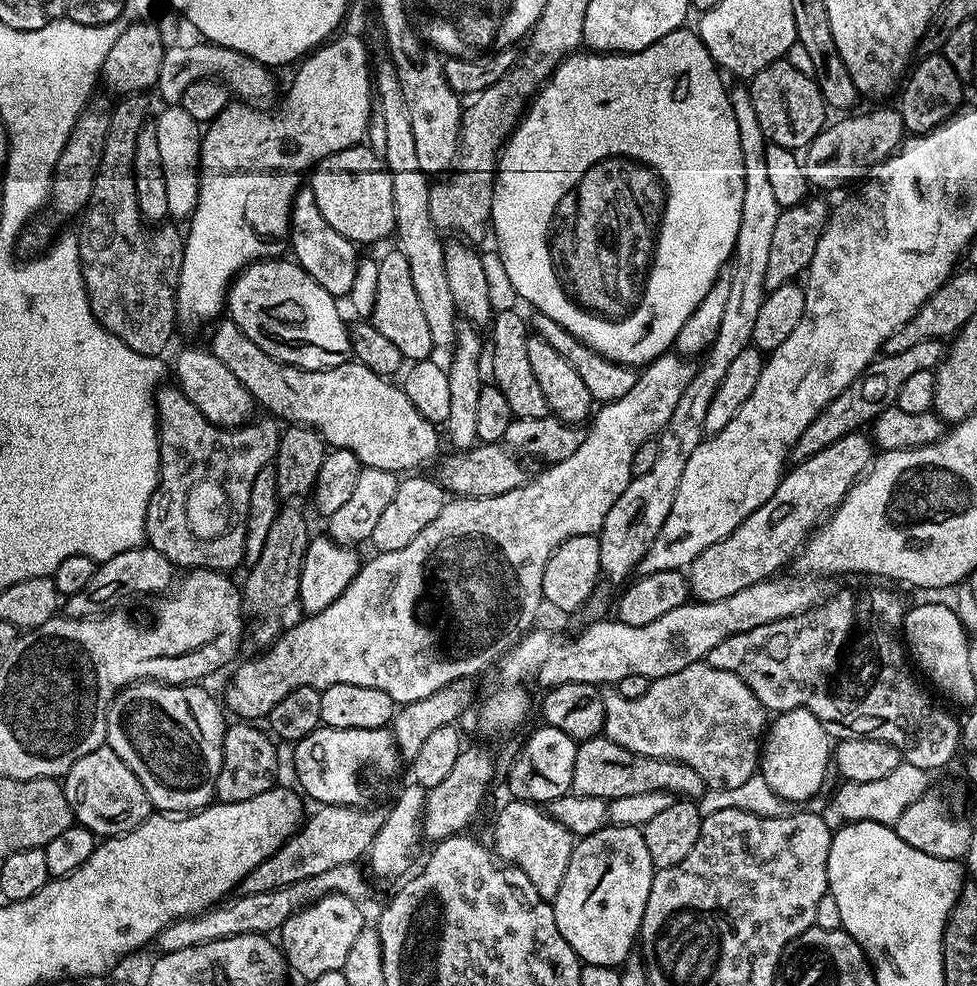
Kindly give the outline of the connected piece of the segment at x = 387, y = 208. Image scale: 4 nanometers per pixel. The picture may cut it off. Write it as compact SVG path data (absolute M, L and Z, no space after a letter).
M367 146L338 150L311 169L310 186L322 218L357 246L376 244L395 233L394 186L385 162Z

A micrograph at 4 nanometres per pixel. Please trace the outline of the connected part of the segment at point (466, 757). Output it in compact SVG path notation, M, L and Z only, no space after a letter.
M482 746L465 747L458 754L458 762L454 762L454 770L438 782L427 793L427 804L424 807L422 832L432 842L439 842L448 836L454 836L465 831L464 828L476 816L488 786L494 776L494 760L491 754Z

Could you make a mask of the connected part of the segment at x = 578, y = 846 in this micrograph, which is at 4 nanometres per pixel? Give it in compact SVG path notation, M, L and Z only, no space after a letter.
M612 824L575 841L566 878L550 902L554 922L584 964L616 968L633 955L654 869L639 827Z

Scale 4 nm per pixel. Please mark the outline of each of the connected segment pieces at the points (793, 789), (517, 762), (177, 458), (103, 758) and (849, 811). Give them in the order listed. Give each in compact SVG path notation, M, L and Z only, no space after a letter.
M795 708L779 713L771 721L762 740L758 772L764 777L766 786L780 799L808 802L821 795L820 787L824 784L824 775L830 772L830 757L833 752L824 724L818 722L818 718L810 714L810 710Z
M539 727L529 734L528 741L512 760L512 769L508 772L507 795L514 800L529 800L531 804L548 806L552 800L572 792L577 741L571 740L557 728Z
M161 387L154 397L156 405L156 419L158 421L158 435L160 437L160 481L156 484L156 489L152 491L152 497L146 510L146 522L144 523L144 535L147 543L158 554L162 554L171 564L180 570L191 570L194 568L209 568L215 572L225 574L231 573L231 568L241 567L244 558L244 539L248 529L248 507L250 506L250 486L254 486L254 478L258 478L258 470L269 467L276 458L276 451L279 448L282 428L275 419L264 418L261 424L249 422L238 428L220 428L212 424L203 416L195 406L192 405L179 387Z
M107 746L86 754L86 758L78 758L78 762L64 773L62 787L75 823L89 828L97 838L122 836L150 815L148 795L142 790L142 782L138 782L134 770L130 770L130 766L126 766L126 762Z
M901 762L892 773L886 774L886 778L878 778L878 782L841 783L841 788L833 794L832 801L827 801L822 813L824 821L833 830L841 828L844 824L863 820L895 825L898 814L902 814L902 810L906 810L910 802L922 798L925 792L929 791L928 776L929 773L925 769Z

